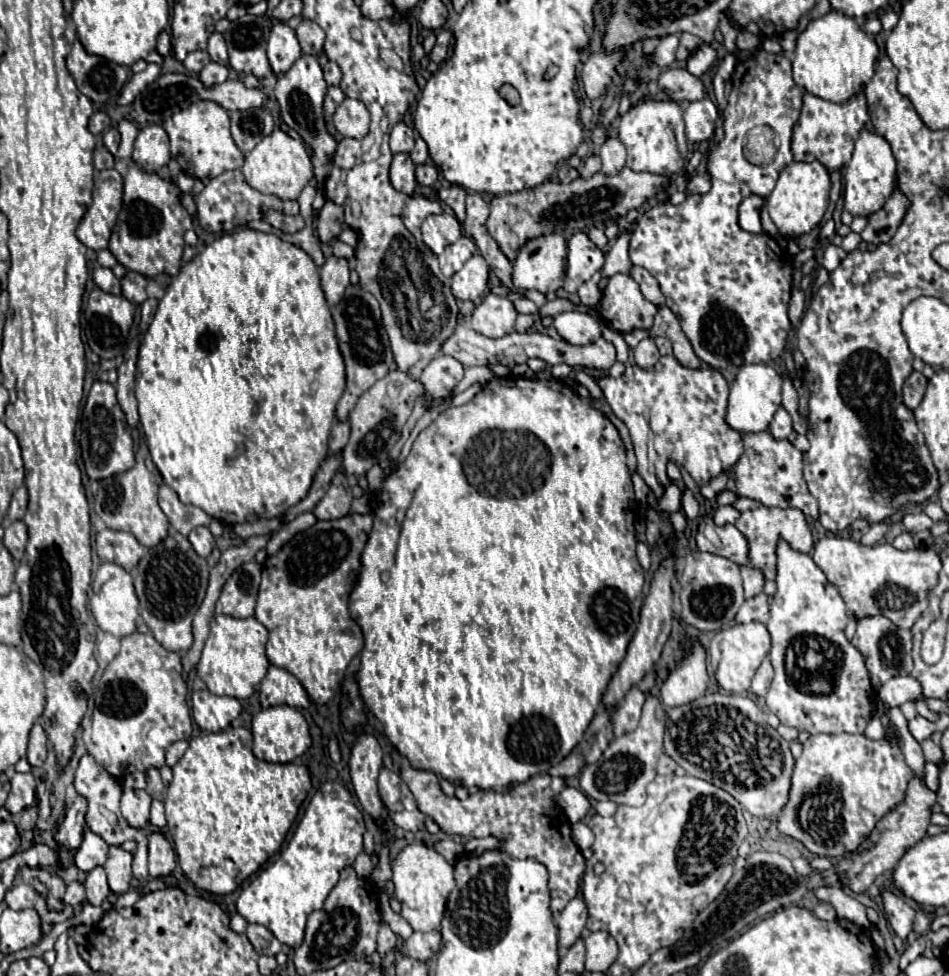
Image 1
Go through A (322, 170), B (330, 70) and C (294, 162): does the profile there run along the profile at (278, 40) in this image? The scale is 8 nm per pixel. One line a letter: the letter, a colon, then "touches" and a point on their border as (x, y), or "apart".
A: touches (290, 66)
B: apart
C: apart

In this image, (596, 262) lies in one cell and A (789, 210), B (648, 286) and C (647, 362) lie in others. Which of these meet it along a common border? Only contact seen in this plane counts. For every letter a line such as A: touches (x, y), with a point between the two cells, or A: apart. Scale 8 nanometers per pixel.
A: apart
B: apart
C: apart

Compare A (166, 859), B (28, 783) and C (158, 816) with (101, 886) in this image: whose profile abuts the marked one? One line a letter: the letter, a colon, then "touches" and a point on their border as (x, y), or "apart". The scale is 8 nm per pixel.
A: apart
B: apart
C: apart

